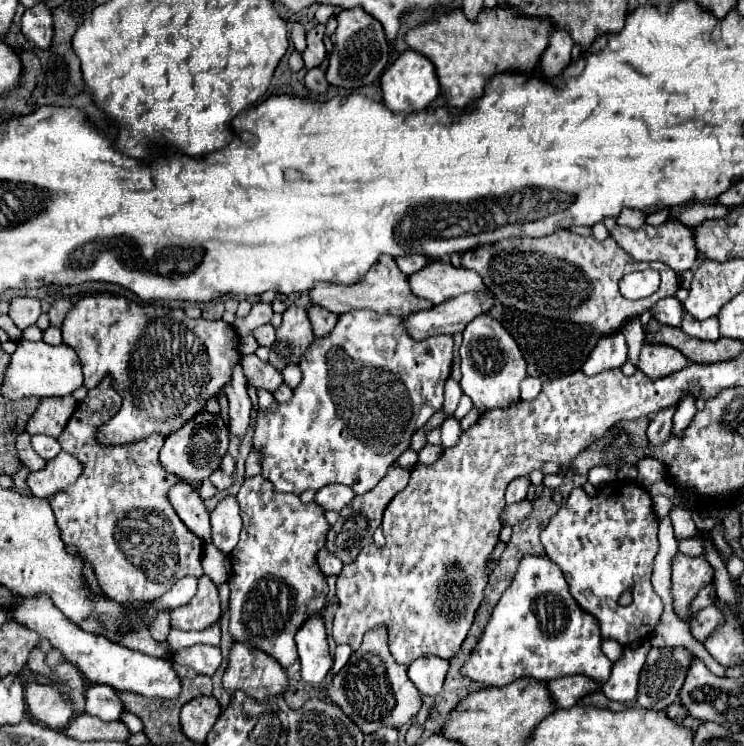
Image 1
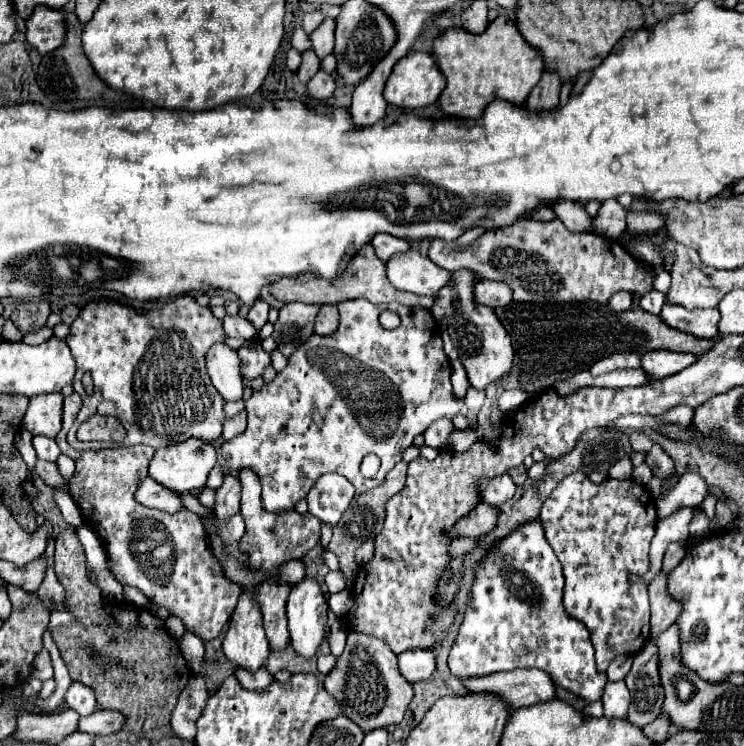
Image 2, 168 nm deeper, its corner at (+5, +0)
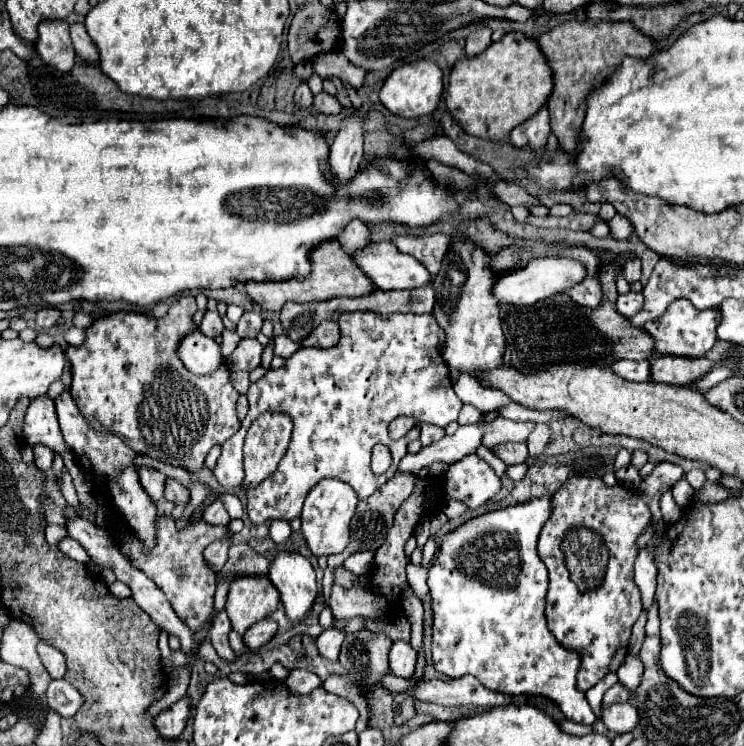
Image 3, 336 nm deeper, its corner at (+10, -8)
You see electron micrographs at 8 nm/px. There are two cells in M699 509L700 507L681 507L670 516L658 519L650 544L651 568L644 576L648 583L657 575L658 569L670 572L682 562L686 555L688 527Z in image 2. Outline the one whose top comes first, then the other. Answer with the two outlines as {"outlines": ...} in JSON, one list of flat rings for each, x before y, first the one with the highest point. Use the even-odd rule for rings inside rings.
{"outlines":[[[681,507,670,516,658,519,656,531,651,541,650,563,651,568,644,579,651,583,653,577,657,575,658,569,662,569,662,560,665,550,672,542,688,541,688,527,694,516,697,515,697,508]],[[672,542,665,550,662,560,662,569,664,571,673,571,673,569,682,562,686,555,686,543]]]}

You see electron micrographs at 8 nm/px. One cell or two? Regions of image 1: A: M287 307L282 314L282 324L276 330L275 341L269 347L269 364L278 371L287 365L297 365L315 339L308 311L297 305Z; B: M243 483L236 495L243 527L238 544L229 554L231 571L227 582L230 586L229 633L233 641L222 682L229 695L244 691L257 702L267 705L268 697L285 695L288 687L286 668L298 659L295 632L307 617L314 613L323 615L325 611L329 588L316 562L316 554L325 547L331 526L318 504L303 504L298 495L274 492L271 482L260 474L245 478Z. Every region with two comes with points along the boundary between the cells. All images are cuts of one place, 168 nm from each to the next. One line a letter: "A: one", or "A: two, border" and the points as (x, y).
A: one
B: two, border (233, 641), (245, 641), (263, 649), (285, 669)

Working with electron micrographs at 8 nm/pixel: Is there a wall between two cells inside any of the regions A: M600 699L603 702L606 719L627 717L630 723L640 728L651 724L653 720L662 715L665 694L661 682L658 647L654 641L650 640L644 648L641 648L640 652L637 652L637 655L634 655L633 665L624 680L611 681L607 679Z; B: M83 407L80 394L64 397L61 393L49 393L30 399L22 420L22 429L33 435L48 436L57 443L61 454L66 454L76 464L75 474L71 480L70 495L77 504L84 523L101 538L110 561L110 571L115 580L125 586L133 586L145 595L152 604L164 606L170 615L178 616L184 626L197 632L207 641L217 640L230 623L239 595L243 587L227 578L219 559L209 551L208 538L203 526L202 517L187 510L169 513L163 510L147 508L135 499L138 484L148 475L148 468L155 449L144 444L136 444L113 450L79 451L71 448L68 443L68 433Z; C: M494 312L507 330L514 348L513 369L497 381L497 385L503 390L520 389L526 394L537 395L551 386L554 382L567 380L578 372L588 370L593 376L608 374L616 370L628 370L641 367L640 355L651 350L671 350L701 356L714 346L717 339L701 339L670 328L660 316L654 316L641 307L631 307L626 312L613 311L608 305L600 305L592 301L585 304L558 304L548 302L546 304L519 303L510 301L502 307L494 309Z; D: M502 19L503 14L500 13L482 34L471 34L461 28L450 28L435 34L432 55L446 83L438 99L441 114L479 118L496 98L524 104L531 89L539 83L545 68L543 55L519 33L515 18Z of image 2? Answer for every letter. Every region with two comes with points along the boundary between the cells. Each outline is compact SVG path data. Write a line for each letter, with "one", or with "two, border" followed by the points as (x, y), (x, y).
A: two, border (624, 680), (629, 693), (626, 716)
B: two, border (64, 397), (60, 429), (54, 439)
C: two, border (640, 354), (637, 351), (614, 351), (595, 361), (588, 368), (589, 370)
D: one

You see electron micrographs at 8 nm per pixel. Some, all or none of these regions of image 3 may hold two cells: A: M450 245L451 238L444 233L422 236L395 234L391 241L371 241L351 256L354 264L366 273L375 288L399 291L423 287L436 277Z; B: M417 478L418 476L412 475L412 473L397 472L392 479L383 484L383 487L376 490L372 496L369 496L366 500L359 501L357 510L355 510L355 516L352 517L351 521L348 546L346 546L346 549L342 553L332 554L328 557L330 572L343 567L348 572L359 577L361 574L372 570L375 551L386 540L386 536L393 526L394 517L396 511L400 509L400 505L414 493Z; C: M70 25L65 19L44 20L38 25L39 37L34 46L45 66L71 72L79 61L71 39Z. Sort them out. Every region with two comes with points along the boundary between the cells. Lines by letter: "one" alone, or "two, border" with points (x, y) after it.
A: two, border (392, 241), (400, 251), (414, 257), (432, 277)
B: two, border (374, 553), (371, 550), (355, 551), (342, 563), (343, 566)
C: one

